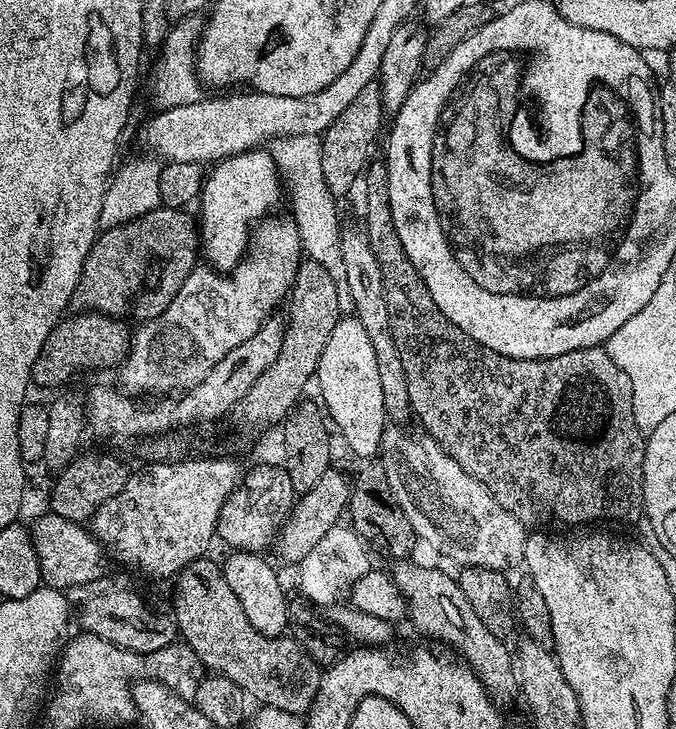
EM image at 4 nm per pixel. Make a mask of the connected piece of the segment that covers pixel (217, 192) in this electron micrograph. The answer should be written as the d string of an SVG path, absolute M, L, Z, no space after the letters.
M249 150L211 165L212 173L205 175L198 195L200 216L198 215L198 236L202 241L202 252L208 255L207 263L216 270L231 270L240 263L250 244L250 226L265 219L282 196L282 177L276 171L276 161L264 150Z

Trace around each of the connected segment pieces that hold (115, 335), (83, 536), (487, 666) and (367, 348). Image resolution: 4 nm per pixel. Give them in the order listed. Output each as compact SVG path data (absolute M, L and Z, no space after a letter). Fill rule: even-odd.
M80 310L76 316L65 315L56 321L50 330L46 342L42 342L42 350L38 350L38 358L34 358L31 383L40 388L56 388L67 382L71 376L86 368L115 369L124 362L128 353L130 328L124 325L123 319L105 316L102 312Z
M50 510L45 516L37 518L30 524L34 554L38 556L40 579L49 588L80 588L83 584L92 584L104 572L106 553L100 541L81 521L62 518Z
M396 562L390 568L393 582L408 603L407 619L412 619L412 624L418 631L437 640L432 642L451 650L463 660L497 705L505 706L512 699L517 699L518 669L514 663L513 649L511 652L501 637L490 634L490 630L482 626L482 618L474 614L474 606L470 606L470 602L466 602L466 594L462 594L459 579L455 575L447 576L436 568L423 568L420 564L408 563L412 562Z
M342 318L336 323L316 367L314 384L320 387L327 419L332 424L336 423L345 446L356 456L375 457L380 451L386 417L382 402L382 381L378 378L378 362L365 321Z

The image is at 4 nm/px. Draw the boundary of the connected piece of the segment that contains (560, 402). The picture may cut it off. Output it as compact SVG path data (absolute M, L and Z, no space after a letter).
M393 250L393 252L383 253L380 256L380 269L382 270L382 286L386 290L386 310L383 315L390 326L390 334L398 346L398 358L402 358L402 370L406 370L406 386L410 390L412 416L420 419L419 427L430 433L442 446L447 456L454 458L454 462L458 462L458 466L466 470L466 474L482 482L482 486L486 486L490 494L494 494L494 502L498 502L502 510L510 510L510 514L514 514L514 518L518 518L525 529L542 530L554 525L600 528L610 524L609 527L614 528L616 525L619 533L628 535L632 544L643 543L643 508L632 508L632 504L644 507L643 456L646 436L634 419L633 387L630 378L626 378L626 370L619 368L614 358L610 358L607 347L570 350L570 354L537 360L515 360L509 356L503 356L482 346L474 338L470 338L466 330L454 326L454 322L450 322L450 318L446 318L446 314L438 310L426 282L422 282L418 270L414 270L414 262L410 262L405 252Z

